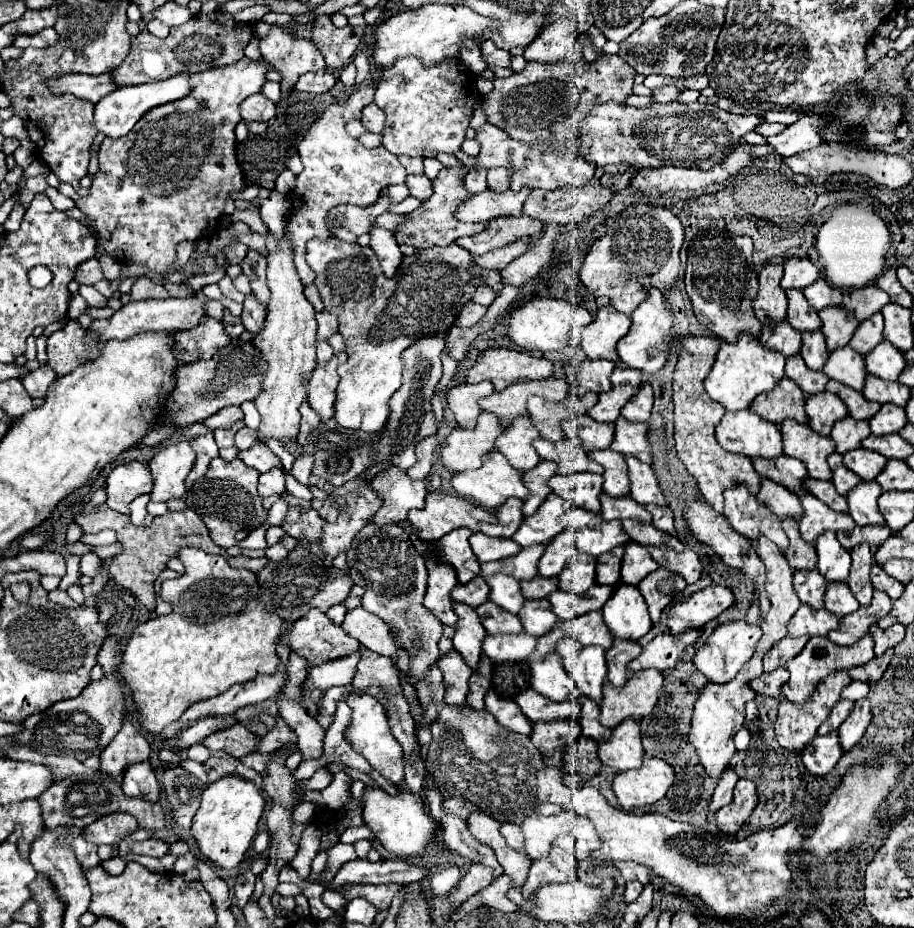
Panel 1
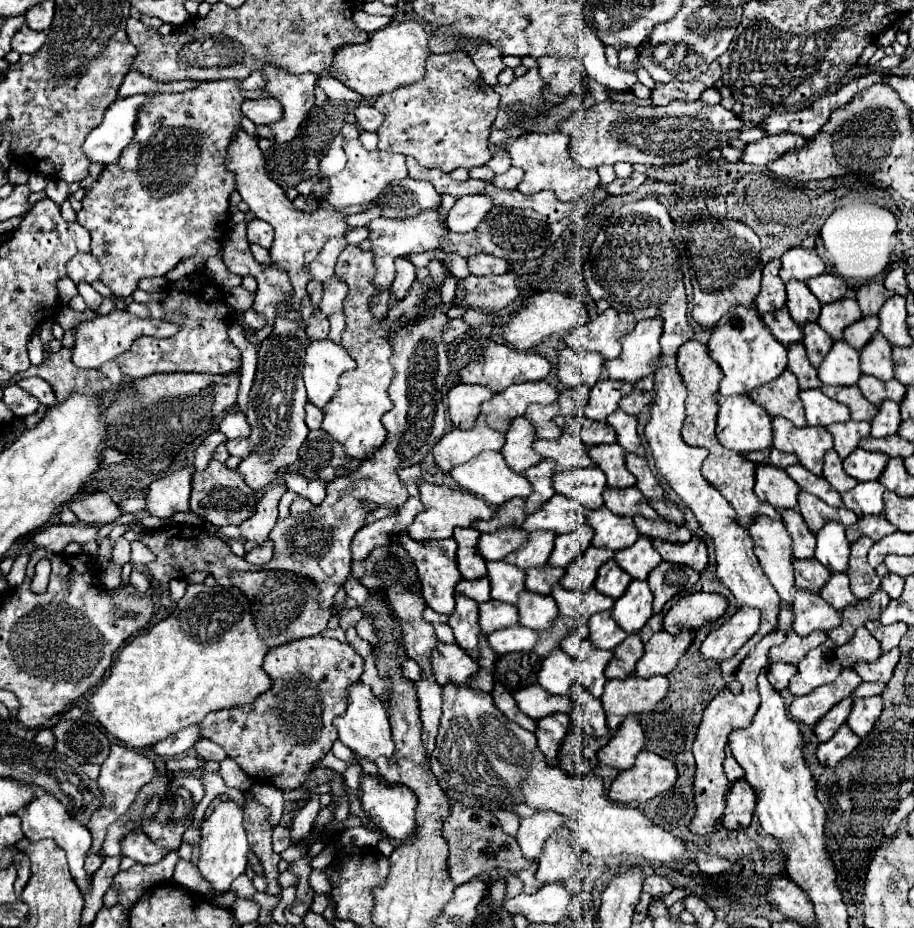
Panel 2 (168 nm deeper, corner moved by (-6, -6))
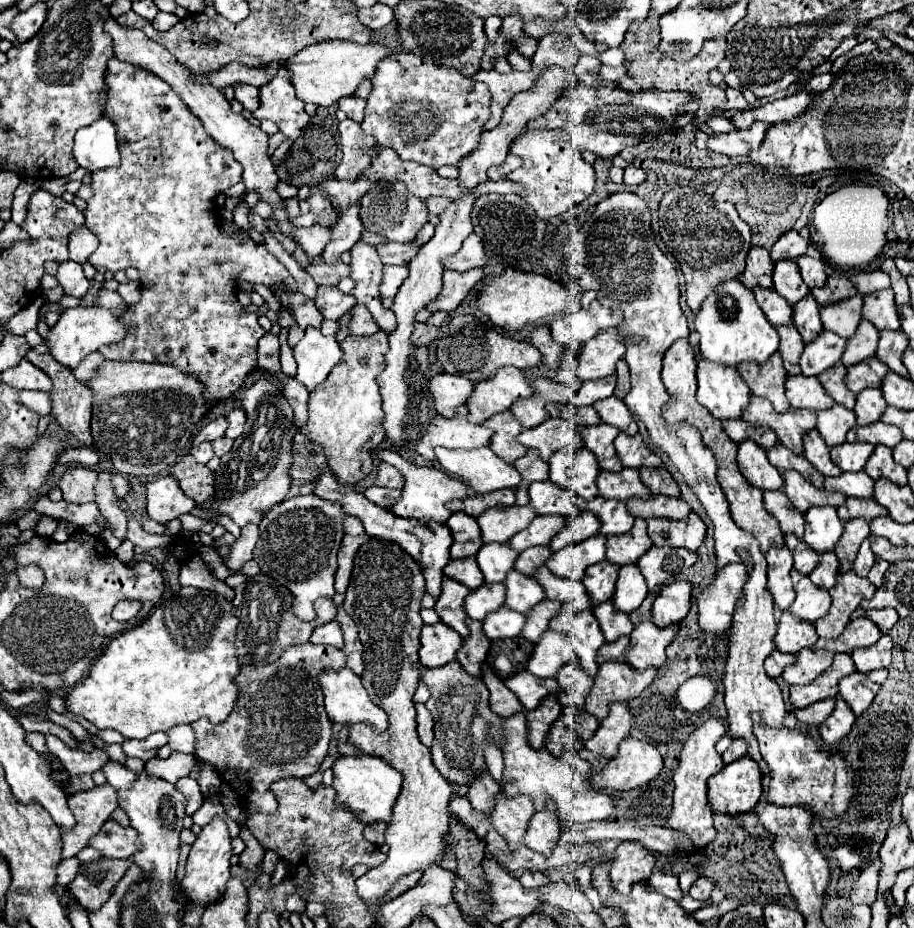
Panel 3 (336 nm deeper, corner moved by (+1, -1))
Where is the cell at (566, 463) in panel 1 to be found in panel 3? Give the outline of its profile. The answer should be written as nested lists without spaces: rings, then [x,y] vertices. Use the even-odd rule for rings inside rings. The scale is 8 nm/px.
[[[553,417],[533,429],[525,429],[521,435],[517,435],[517,441],[525,447],[537,449],[543,461],[551,459],[551,455],[561,447],[569,447],[573,451],[583,447],[582,438],[573,423]]]

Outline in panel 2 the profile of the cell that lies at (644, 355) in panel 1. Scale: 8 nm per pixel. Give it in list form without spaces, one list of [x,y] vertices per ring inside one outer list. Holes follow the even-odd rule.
[[[662,318],[640,320],[634,332],[624,336],[624,340],[620,340],[622,344],[620,356],[604,364],[604,376],[632,384],[652,376],[660,360],[660,344],[658,344],[660,334],[662,334]]]

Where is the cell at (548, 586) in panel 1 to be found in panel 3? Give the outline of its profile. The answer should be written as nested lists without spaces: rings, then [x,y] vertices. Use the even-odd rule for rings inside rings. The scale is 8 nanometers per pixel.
[[[541,545],[541,547],[529,547],[525,551],[519,553],[517,561],[515,561],[515,569],[533,577],[535,571],[549,559],[551,555],[551,549],[547,545]]]

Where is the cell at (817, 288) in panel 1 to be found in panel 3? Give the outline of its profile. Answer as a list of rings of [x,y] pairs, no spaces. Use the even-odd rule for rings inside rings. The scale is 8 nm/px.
[[[801,255],[797,259],[797,265],[799,265],[801,277],[803,277],[803,281],[807,283],[809,289],[815,289],[815,287],[823,287],[825,285],[827,273],[825,273],[825,265],[823,265],[821,259],[811,257],[811,255]]]

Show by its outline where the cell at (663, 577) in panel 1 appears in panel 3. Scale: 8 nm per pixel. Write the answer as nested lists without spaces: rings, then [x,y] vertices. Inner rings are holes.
[[[651,547],[637,561],[649,591],[655,591],[663,583],[669,583],[677,573],[685,571],[697,561],[695,551],[687,551],[685,547]]]

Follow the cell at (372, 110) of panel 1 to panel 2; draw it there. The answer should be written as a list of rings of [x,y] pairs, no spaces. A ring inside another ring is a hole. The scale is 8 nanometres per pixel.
[[[360,104],[356,110],[354,110],[354,116],[360,124],[362,130],[368,130],[368,132],[376,132],[382,122],[384,122],[384,116],[382,112],[376,112],[374,106],[368,106],[368,104]]]

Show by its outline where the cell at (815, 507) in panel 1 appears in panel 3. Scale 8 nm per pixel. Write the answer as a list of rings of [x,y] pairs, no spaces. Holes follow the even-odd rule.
[[[791,469],[783,473],[783,483],[785,483],[785,493],[787,493],[789,501],[801,513],[805,513],[813,505],[825,505],[825,503],[829,503],[833,507],[839,507],[847,499],[845,493],[839,493],[839,491],[831,493],[831,491],[813,487],[797,471],[791,471]]]

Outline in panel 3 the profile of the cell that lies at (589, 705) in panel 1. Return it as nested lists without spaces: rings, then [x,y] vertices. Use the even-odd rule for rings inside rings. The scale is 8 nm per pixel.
[[[573,655],[573,659],[565,663],[565,667],[561,667],[555,679],[559,685],[558,699],[561,705],[563,707],[577,705],[577,709],[583,711],[585,695],[593,685],[593,677],[585,673],[585,669],[579,663],[579,657]]]

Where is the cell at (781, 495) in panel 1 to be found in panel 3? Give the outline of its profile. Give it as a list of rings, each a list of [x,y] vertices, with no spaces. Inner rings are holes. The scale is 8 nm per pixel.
[[[745,439],[739,443],[737,451],[737,463],[743,473],[743,477],[757,489],[781,489],[783,477],[781,473],[767,461],[765,449],[761,449],[755,441]]]

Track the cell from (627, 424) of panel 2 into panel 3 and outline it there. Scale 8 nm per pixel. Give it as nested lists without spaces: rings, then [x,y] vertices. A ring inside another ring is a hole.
[[[615,397],[601,399],[601,401],[593,403],[593,407],[595,407],[595,411],[599,413],[599,417],[601,417],[605,423],[613,423],[613,425],[619,427],[621,431],[625,431],[627,425],[633,421],[631,411],[627,409],[627,405],[625,405],[621,399],[615,399]]]

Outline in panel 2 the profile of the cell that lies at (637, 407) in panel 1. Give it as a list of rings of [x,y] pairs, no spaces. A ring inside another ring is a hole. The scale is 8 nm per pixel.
[[[644,378],[634,384],[634,390],[628,396],[624,396],[624,400],[620,400],[620,408],[626,414],[638,416],[652,402],[654,402],[654,378]]]

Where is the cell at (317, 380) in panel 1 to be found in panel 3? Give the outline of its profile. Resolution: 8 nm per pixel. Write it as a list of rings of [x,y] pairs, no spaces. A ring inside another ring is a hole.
[[[307,327],[303,339],[293,347],[293,357],[297,361],[295,379],[313,391],[321,385],[335,363],[341,361],[341,347],[335,337],[325,337],[319,329]]]

